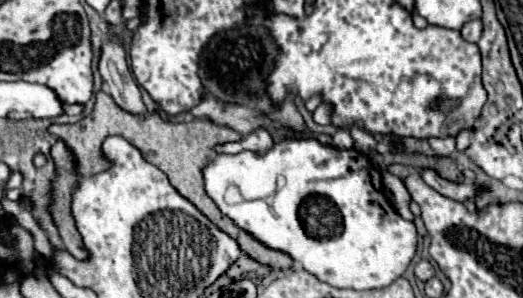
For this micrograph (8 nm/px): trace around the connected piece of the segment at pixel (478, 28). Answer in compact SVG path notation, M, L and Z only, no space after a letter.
M470 20L470 22L466 22L466 24L462 26L460 34L462 34L462 38L468 40L468 42L478 42L478 38L480 38L480 34L482 34L482 22L480 22L480 20Z

